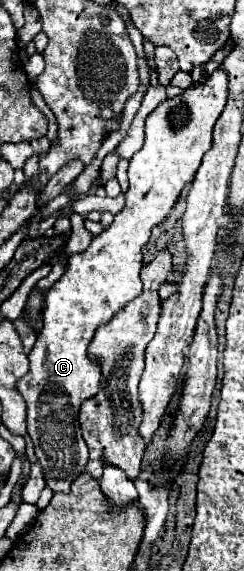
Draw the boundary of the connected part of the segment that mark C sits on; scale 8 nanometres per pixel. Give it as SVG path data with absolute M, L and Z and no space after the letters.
M215 70L207 82L187 88L177 98L163 100L149 116L145 124L145 144L129 160L129 190L125 192L125 208L115 214L115 220L99 236L95 236L85 252L71 254L65 274L49 288L45 298L51 298L51 304L43 308L43 328L37 332L37 342L29 352L31 368L17 382L17 390L27 402L27 430L35 444L35 456L43 468L45 482L53 492L69 494L71 482L87 466L87 444L79 428L79 408L89 398L95 396L101 388L101 364L89 358L89 344L95 330L101 324L107 324L125 304L135 300L141 290L141 266L143 266L143 246L151 238L151 230L165 220L165 216L175 206L181 190L193 180L203 154L211 148L211 132L221 116L227 102L227 78L225 72Z

